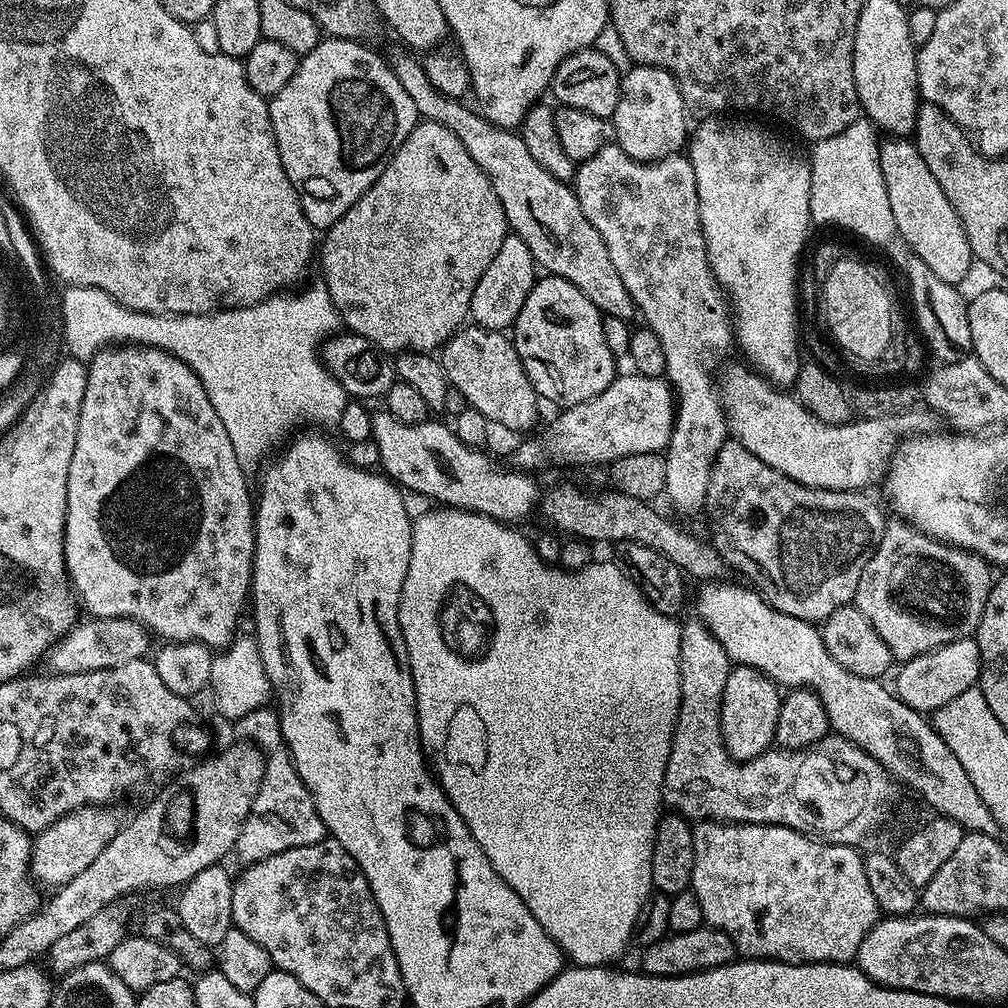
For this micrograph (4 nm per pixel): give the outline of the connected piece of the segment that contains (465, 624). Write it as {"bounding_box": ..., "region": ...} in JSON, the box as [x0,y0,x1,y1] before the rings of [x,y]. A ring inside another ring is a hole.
{"bounding_box":[400,508,681,968],"region":[[[462,508],[433,509],[413,519],[410,566],[400,595],[400,629],[414,682],[420,745],[430,754],[441,790],[466,822],[474,842],[482,846],[490,866],[526,902],[530,914],[538,918],[542,930],[554,938],[565,957],[581,968],[615,965],[630,945],[634,918],[638,918],[642,902],[653,891],[652,839],[662,815],[666,762],[680,709],[681,625],[673,617],[654,610],[640,585],[619,563],[593,562],[582,570],[568,572],[544,562],[536,553],[535,543],[516,532],[520,530],[515,527]]]}

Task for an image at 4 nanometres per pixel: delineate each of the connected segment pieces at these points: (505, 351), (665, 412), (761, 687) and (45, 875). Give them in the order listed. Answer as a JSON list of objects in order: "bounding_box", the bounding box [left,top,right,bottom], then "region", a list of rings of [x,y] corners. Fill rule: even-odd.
[{"bounding_box":[438,326,538,433],"region":[[[465,326],[452,336],[439,353],[438,359],[444,367],[448,383],[466,394],[468,407],[477,408],[484,417],[493,425],[501,424],[512,432],[527,433],[532,423],[536,420],[536,403],[538,397],[522,362],[516,353],[516,346],[503,331],[489,330],[479,326]]]},{"bounding_box":[512,375,674,474],"region":[[[617,375],[602,394],[590,398],[584,404],[569,404],[557,420],[552,420],[545,426],[544,432],[537,436],[529,435],[516,448],[512,460],[521,472],[536,474],[539,468],[544,468],[553,460],[556,464],[601,464],[607,466],[620,456],[630,454],[663,453],[672,437],[672,421],[674,419],[674,393],[667,379],[659,376]]]},{"bounding_box":[720,666,781,760],"region":[[[741,666],[733,667],[729,671],[726,690],[722,694],[720,729],[726,750],[733,760],[752,760],[773,747],[781,699],[781,689],[766,673]]]},{"bounding_box":[30,806,121,886],"region":[[[89,806],[67,812],[43,832],[39,833],[32,842],[32,862],[30,875],[37,885],[52,884],[59,886],[78,878],[102,850],[120,831],[121,821],[116,821],[113,809],[108,806]]]}]

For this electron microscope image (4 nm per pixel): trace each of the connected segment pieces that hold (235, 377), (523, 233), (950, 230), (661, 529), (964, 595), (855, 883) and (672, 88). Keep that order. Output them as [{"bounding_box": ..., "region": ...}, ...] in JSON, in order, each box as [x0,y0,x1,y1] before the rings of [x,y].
[{"bounding_box":[58,282,350,470],"region":[[[316,282],[316,284],[310,285],[309,288],[303,288],[299,289],[301,292],[297,296],[288,296],[292,294],[269,296],[266,300],[259,300],[257,304],[251,304],[249,308],[225,308],[211,314],[201,314],[199,316],[155,316],[154,314],[135,312],[129,308],[124,308],[114,298],[110,298],[110,294],[106,294],[106,290],[74,284],[65,287],[63,289],[65,292],[61,294],[60,298],[58,296],[58,315],[62,329],[62,344],[66,352],[68,348],[67,355],[71,359],[85,362],[91,360],[101,348],[109,346],[143,346],[146,348],[161,348],[163,352],[169,352],[174,358],[178,358],[186,366],[190,366],[190,370],[194,370],[194,374],[206,390],[206,398],[210,398],[210,406],[214,406],[215,412],[223,415],[224,401],[228,400],[231,402],[230,408],[234,416],[232,420],[230,418],[224,424],[226,426],[226,434],[230,434],[230,443],[234,446],[234,454],[238,454],[238,462],[245,470],[252,470],[252,468],[256,467],[259,469],[261,467],[260,459],[283,438],[284,432],[298,427],[299,424],[321,424],[324,428],[330,427],[331,424],[332,427],[339,425],[342,418],[342,410],[346,410],[346,406],[350,402],[348,391],[338,382],[338,378],[334,378],[328,373],[328,367],[324,364],[321,353],[318,351],[325,339],[333,335],[341,327],[341,318],[337,314],[334,302],[323,283]]]},{"bounding_box":[394,56,638,321],"region":[[[412,56],[398,57],[396,64],[394,60],[394,71],[406,94],[410,94],[417,117],[446,126],[446,130],[450,130],[450,134],[454,134],[454,138],[466,146],[466,154],[478,162],[494,186],[498,202],[502,202],[509,229],[520,236],[526,246],[530,246],[530,254],[536,259],[537,265],[545,273],[561,276],[566,282],[578,286],[578,290],[582,290],[582,294],[586,294],[586,298],[590,298],[590,302],[594,302],[604,316],[631,321],[638,309],[618,270],[614,270],[614,262],[610,262],[610,250],[606,250],[602,234],[598,234],[590,218],[586,218],[575,191],[565,181],[554,178],[554,174],[534,162],[519,131],[491,124],[479,111],[471,112],[466,105],[447,96],[444,93],[447,91],[426,78],[423,63],[417,57],[416,60]]]},{"bounding_box":[880,138,974,286],"region":[[[908,138],[885,139],[880,145],[880,165],[899,239],[904,239],[912,247],[909,248],[911,255],[920,256],[942,282],[959,286],[974,257],[966,230],[962,230],[962,222],[958,214],[954,214],[950,198],[946,198],[942,186],[938,186],[938,178],[930,174],[930,166],[926,166],[915,143]]]},{"bounding_box":[538,484,726,582],"region":[[[560,484],[549,492],[543,493],[538,508],[544,516],[553,524],[553,529],[567,534],[572,538],[579,538],[589,542],[596,540],[616,540],[623,542],[633,540],[639,544],[650,546],[650,550],[658,550],[674,566],[678,566],[681,572],[692,576],[697,582],[720,582],[725,579],[726,565],[724,559],[716,553],[711,543],[698,540],[688,532],[680,532],[676,524],[671,524],[658,509],[647,500],[630,498],[626,494],[615,490],[608,490],[605,496],[591,496],[572,484]]]},{"bounding_box":[854,522,994,661],"region":[[[911,522],[889,523],[884,529],[880,547],[866,562],[854,607],[878,630],[882,642],[890,646],[897,661],[913,660],[916,656],[926,654],[938,646],[946,646],[955,640],[967,640],[975,637],[976,627],[980,624],[986,598],[994,583],[993,569],[988,561],[977,552],[966,552],[962,548],[953,548],[933,536],[918,531]]]},{"bounding_box":[691,820,882,964],"region":[[[706,820],[697,823],[692,830],[694,838],[694,874],[691,892],[702,906],[705,925],[727,932],[732,937],[737,953],[750,960],[781,960],[784,964],[846,964],[855,961],[862,940],[882,913],[874,894],[870,891],[870,882],[866,882],[864,856],[856,853],[850,844],[825,844],[822,840],[813,840],[792,828],[783,828],[780,824],[730,824],[722,820]]]},{"bounding_box":[610,66,690,162],"region":[[[633,66],[621,75],[620,97],[610,117],[610,128],[616,131],[615,143],[630,158],[645,162],[664,160],[685,147],[690,136],[687,114],[680,88],[670,73],[661,68]]]}]

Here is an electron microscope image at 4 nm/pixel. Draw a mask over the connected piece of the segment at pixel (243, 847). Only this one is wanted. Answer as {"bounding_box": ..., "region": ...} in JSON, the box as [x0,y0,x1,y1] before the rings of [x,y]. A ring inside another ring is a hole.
{"bounding_box":[234,751,326,865],"region":[[[269,751],[266,756],[264,773],[258,794],[250,806],[250,814],[238,834],[238,842],[234,856],[241,860],[241,865],[256,864],[259,860],[270,858],[274,854],[282,854],[282,850],[294,850],[298,846],[310,846],[314,842],[325,839],[326,829],[318,810],[314,806],[311,794],[306,790],[292,757],[287,751]]]}

